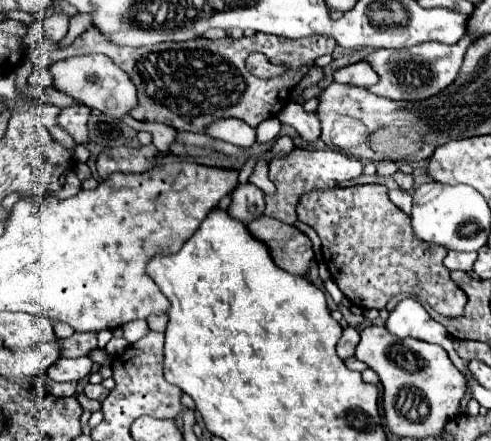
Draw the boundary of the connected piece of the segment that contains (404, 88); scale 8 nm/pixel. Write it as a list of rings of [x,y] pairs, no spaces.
[[[465,35],[457,45],[445,45],[445,43],[421,43],[407,49],[377,49],[369,53],[363,61],[367,61],[373,71],[379,75],[379,83],[367,87],[369,93],[391,99],[391,101],[423,101],[429,99],[447,85],[451,85],[457,79],[457,73],[461,69],[463,57],[467,47],[475,39]]]

